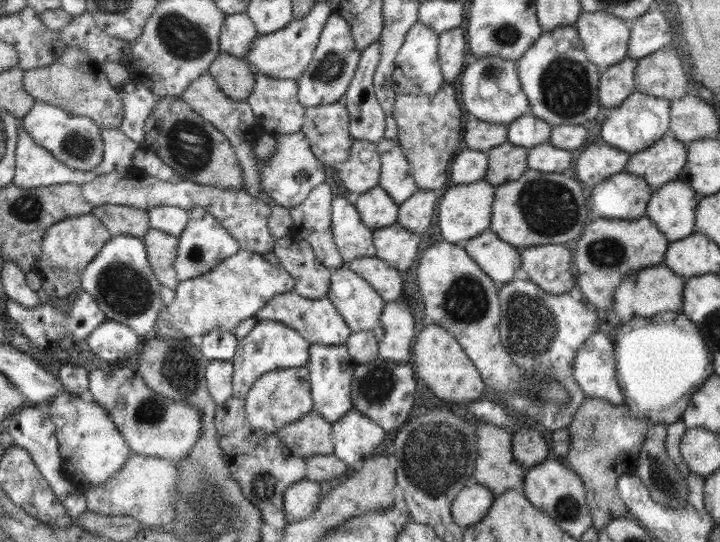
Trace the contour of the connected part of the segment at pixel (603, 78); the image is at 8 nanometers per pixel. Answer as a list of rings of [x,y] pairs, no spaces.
[[[627,56],[622,62],[600,71],[598,96],[602,106],[616,108],[635,91],[636,65],[637,61]]]

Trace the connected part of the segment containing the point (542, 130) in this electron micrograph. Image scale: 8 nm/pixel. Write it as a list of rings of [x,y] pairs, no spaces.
[[[532,114],[520,116],[507,125],[507,140],[522,148],[531,149],[549,142],[551,125]]]

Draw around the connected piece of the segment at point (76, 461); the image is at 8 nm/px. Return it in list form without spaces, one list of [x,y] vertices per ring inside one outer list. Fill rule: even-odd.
[[[62,391],[52,398],[48,414],[56,427],[59,455],[66,474],[79,488],[92,489],[108,481],[108,478],[112,478],[122,469],[122,465],[132,453],[110,415],[91,398],[81,398],[68,391]]]

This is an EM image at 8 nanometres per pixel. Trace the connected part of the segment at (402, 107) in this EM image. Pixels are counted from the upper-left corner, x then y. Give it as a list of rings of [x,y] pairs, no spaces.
[[[445,81],[432,96],[397,94],[392,116],[398,125],[397,140],[408,160],[417,188],[444,190],[450,185],[449,169],[462,138],[462,108],[456,100],[453,84]]]

